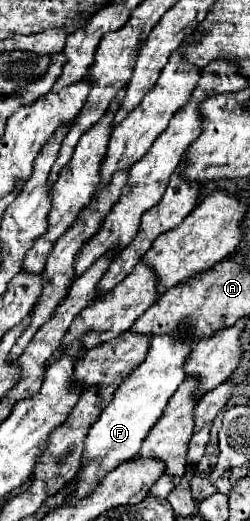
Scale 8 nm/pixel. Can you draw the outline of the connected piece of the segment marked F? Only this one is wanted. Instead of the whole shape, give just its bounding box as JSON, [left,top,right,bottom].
[65,334,191,504]

